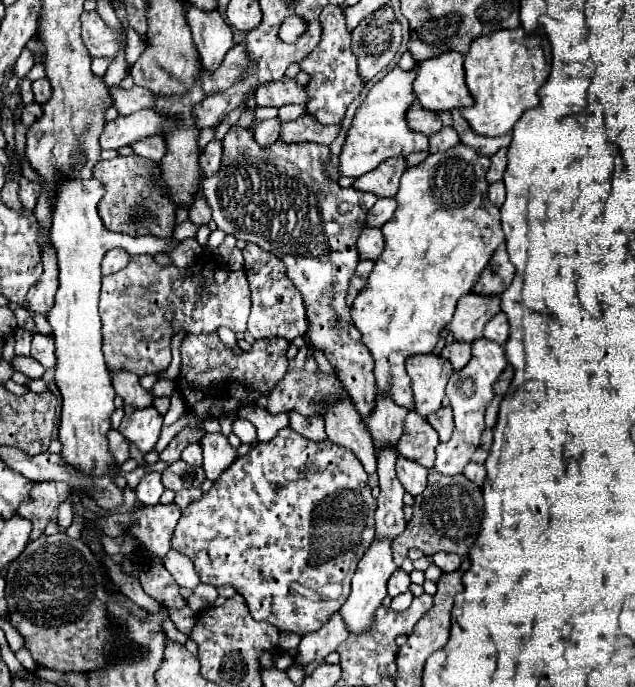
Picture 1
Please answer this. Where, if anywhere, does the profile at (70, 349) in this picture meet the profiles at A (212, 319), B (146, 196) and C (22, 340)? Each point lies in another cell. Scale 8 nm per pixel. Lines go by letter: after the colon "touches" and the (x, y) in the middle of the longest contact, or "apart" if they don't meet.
A: touches (101, 326)
B: touches (118, 231)
C: apart

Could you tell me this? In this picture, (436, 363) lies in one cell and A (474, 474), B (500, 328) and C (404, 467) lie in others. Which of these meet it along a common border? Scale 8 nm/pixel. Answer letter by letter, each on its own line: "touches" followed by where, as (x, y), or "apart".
A: apart
B: apart
C: apart

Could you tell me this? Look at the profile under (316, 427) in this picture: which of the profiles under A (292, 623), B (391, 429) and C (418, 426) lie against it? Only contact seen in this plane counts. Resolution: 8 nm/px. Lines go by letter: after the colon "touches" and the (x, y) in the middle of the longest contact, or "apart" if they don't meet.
A: touches (305, 437)
B: apart
C: apart

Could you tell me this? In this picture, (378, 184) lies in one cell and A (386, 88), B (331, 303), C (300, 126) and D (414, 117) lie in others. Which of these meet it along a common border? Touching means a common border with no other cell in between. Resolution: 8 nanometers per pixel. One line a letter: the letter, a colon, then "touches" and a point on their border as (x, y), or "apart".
A: touches (379, 164)
B: touches (365, 191)
C: apart
D: apart

